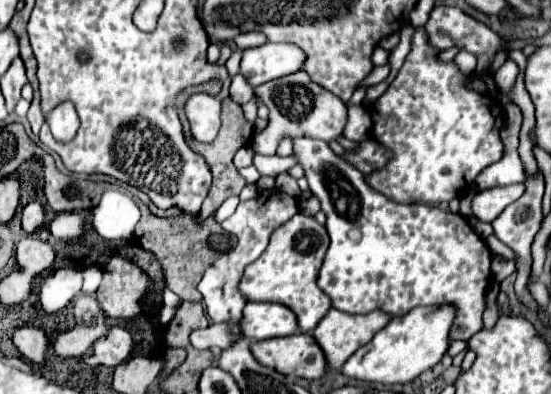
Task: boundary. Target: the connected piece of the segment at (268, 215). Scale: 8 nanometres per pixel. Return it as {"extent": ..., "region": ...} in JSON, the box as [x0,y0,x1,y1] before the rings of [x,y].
{"extent":[199,189,299,325],"region":[[[269,189],[263,191],[259,197],[249,199],[249,201],[241,201],[237,205],[237,211],[225,219],[221,223],[221,227],[229,233],[233,233],[237,237],[237,245],[221,257],[205,271],[203,279],[199,281],[199,293],[203,295],[203,305],[207,315],[211,317],[213,323],[227,323],[227,325],[235,325],[241,319],[241,311],[245,307],[245,297],[239,293],[237,283],[243,275],[243,269],[253,263],[269,245],[269,237],[271,233],[283,225],[285,221],[289,221],[295,213],[299,213],[299,203],[295,197],[277,191],[277,189]]]}

